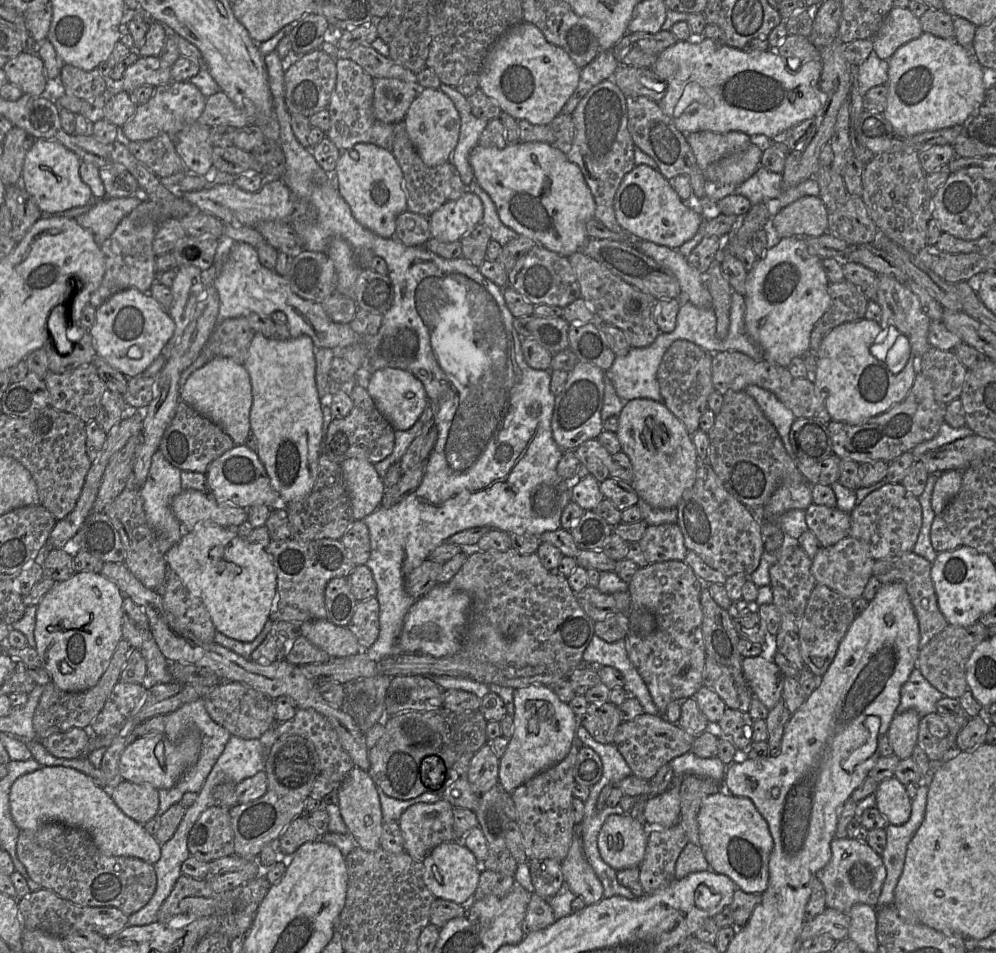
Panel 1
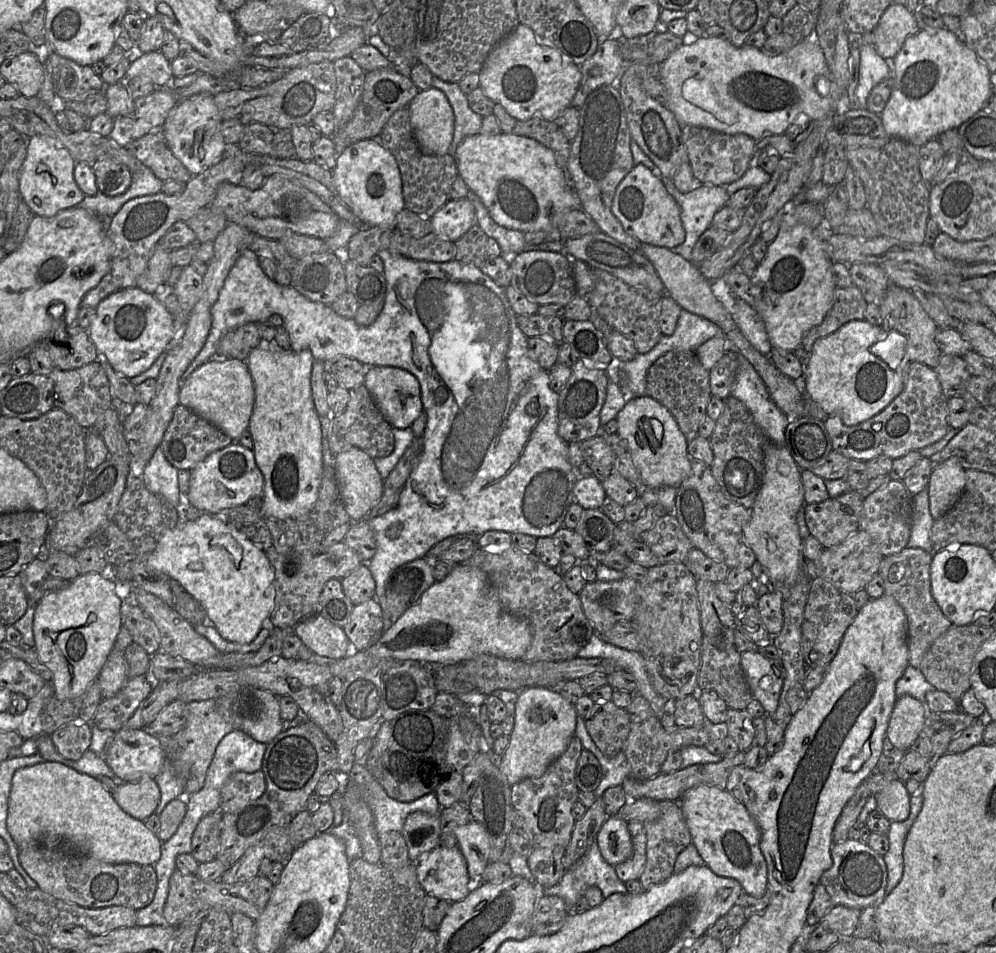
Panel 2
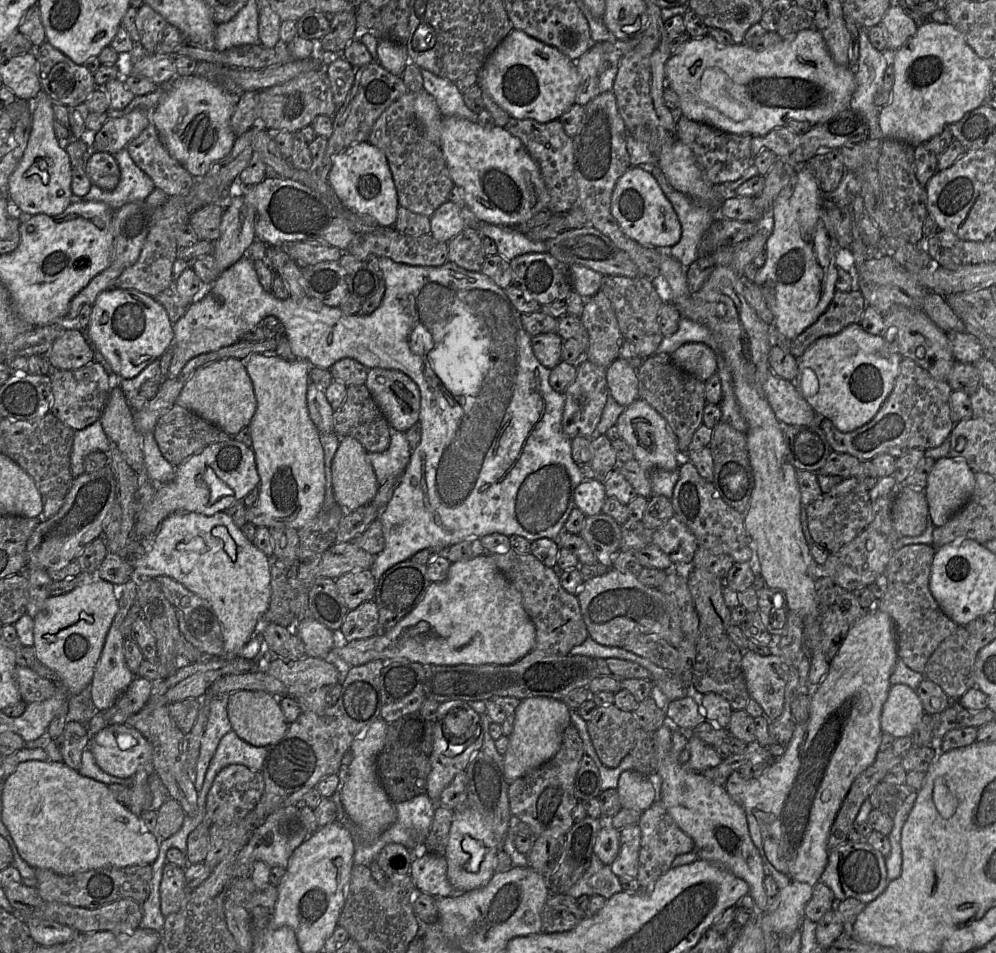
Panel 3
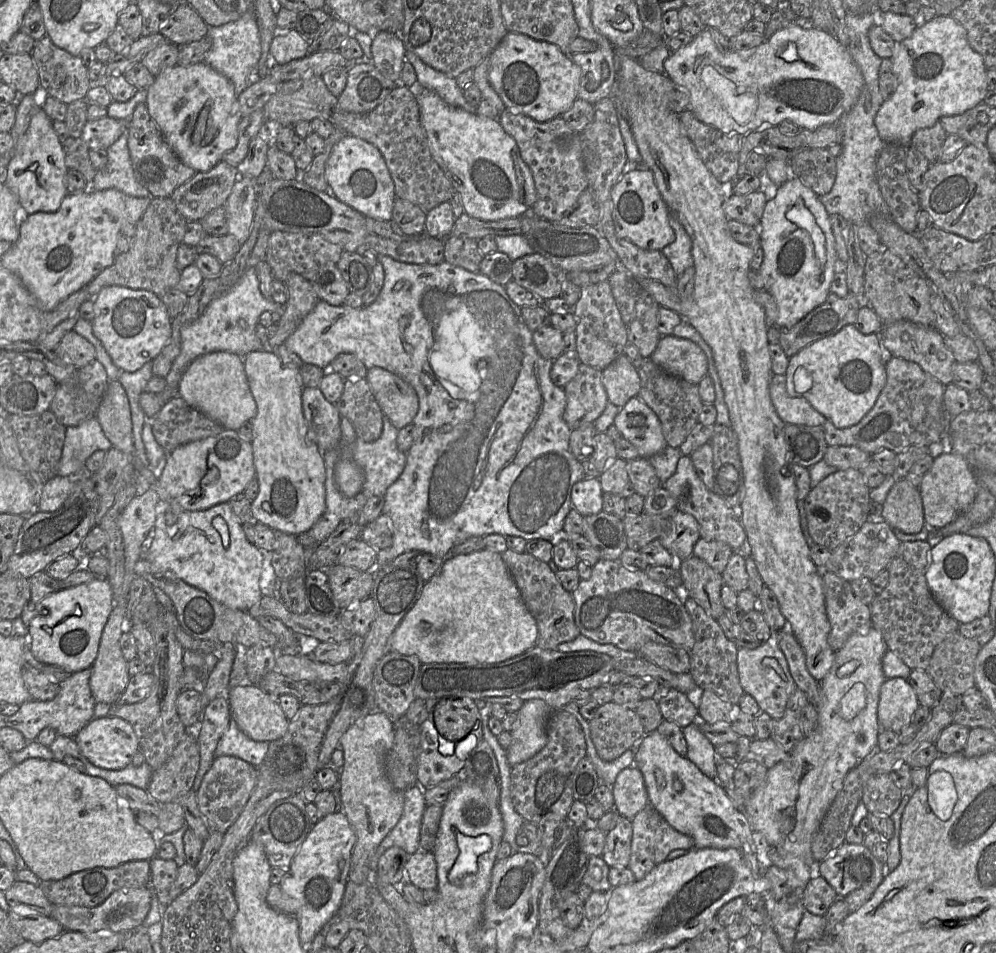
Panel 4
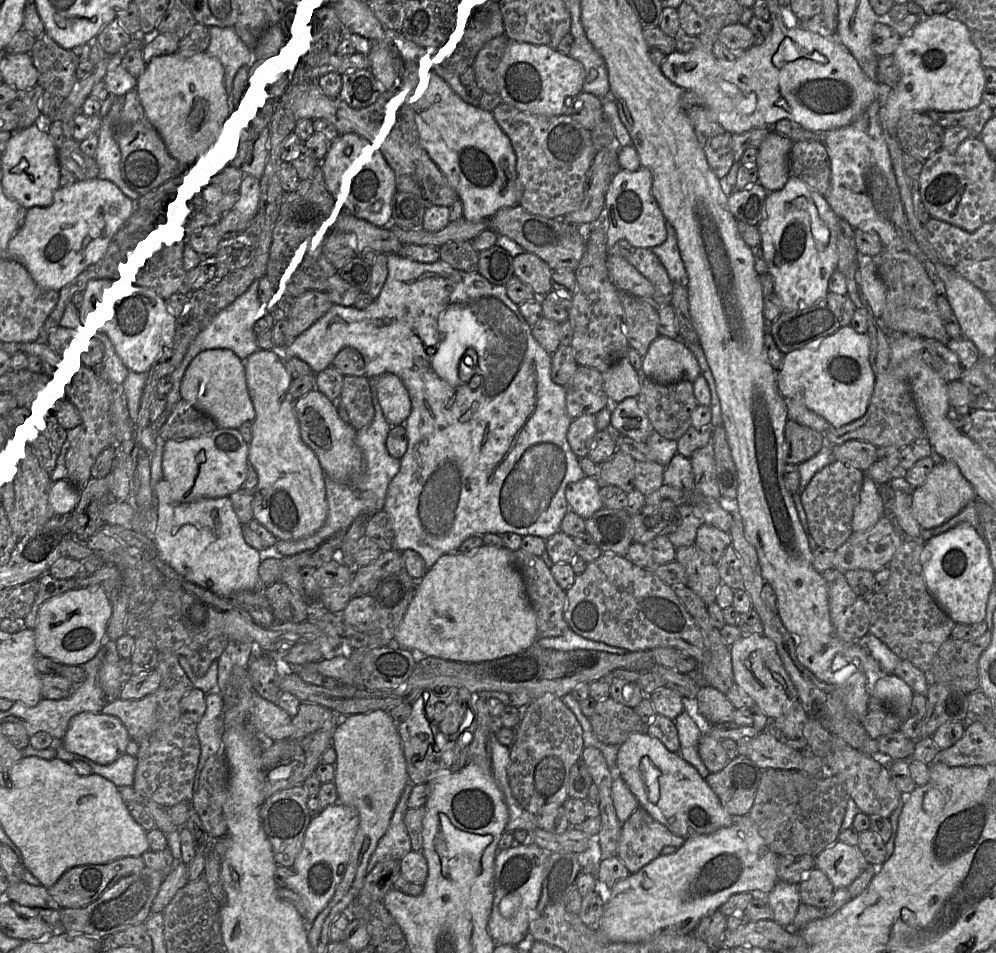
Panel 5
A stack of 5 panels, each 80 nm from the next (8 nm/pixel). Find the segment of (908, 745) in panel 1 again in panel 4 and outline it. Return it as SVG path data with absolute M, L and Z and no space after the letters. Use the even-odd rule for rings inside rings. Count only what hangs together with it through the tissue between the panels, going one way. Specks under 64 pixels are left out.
M886 679L880 688L878 721L881 729L897 734L909 725L920 703L914 689L906 679Z

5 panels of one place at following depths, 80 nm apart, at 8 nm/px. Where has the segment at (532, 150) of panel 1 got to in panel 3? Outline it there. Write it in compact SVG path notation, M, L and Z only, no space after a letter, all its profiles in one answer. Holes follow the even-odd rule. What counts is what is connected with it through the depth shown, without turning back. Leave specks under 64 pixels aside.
M443 116L439 147L446 160L454 185L464 190L465 206L477 221L498 226L517 226L530 220L536 213L548 210L550 196L538 164L532 159L522 141L505 127L486 128L457 116Z

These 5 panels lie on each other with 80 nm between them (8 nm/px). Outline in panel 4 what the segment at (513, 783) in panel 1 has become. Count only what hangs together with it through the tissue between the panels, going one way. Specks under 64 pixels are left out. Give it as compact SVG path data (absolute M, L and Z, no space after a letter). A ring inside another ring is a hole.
M543 700L524 701L517 711L517 720L511 731L512 741L506 750L511 767L532 758L546 745L546 723L552 711Z

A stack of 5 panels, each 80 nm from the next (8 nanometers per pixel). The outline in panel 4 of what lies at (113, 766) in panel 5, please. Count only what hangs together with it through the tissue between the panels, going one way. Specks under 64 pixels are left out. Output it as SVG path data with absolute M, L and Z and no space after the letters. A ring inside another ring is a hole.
M79 750L79 760L85 765L85 774L100 777L113 787L120 784L129 784L146 790L151 780L153 770L148 763L139 766L128 765L121 770L107 770L92 764Z

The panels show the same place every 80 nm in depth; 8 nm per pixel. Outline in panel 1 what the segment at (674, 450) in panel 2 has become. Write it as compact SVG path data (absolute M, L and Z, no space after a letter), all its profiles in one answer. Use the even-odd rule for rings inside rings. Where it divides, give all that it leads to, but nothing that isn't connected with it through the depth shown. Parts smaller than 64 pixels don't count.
M637 398L627 401L622 408L615 433L621 451L631 461L633 480L630 484L639 499L654 508L677 507L683 493L694 485L700 464L692 437L681 420L663 402Z

